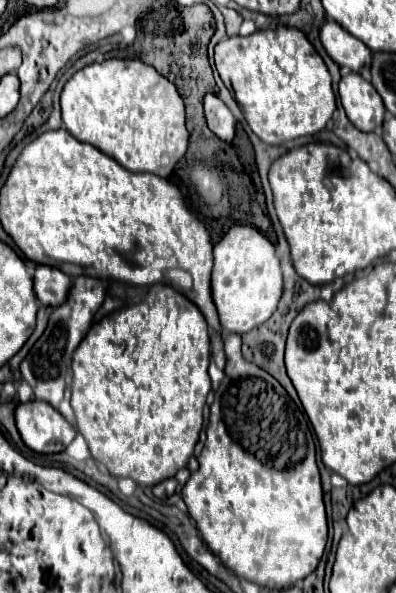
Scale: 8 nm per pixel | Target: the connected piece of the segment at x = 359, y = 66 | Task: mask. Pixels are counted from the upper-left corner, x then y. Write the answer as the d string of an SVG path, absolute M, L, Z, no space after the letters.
M326 18L326 22L320 26L320 42L328 56L340 64L350 68L352 72L362 72L366 66L370 66L372 52L368 46L364 46L358 38L352 38L346 30L340 30L336 22Z

